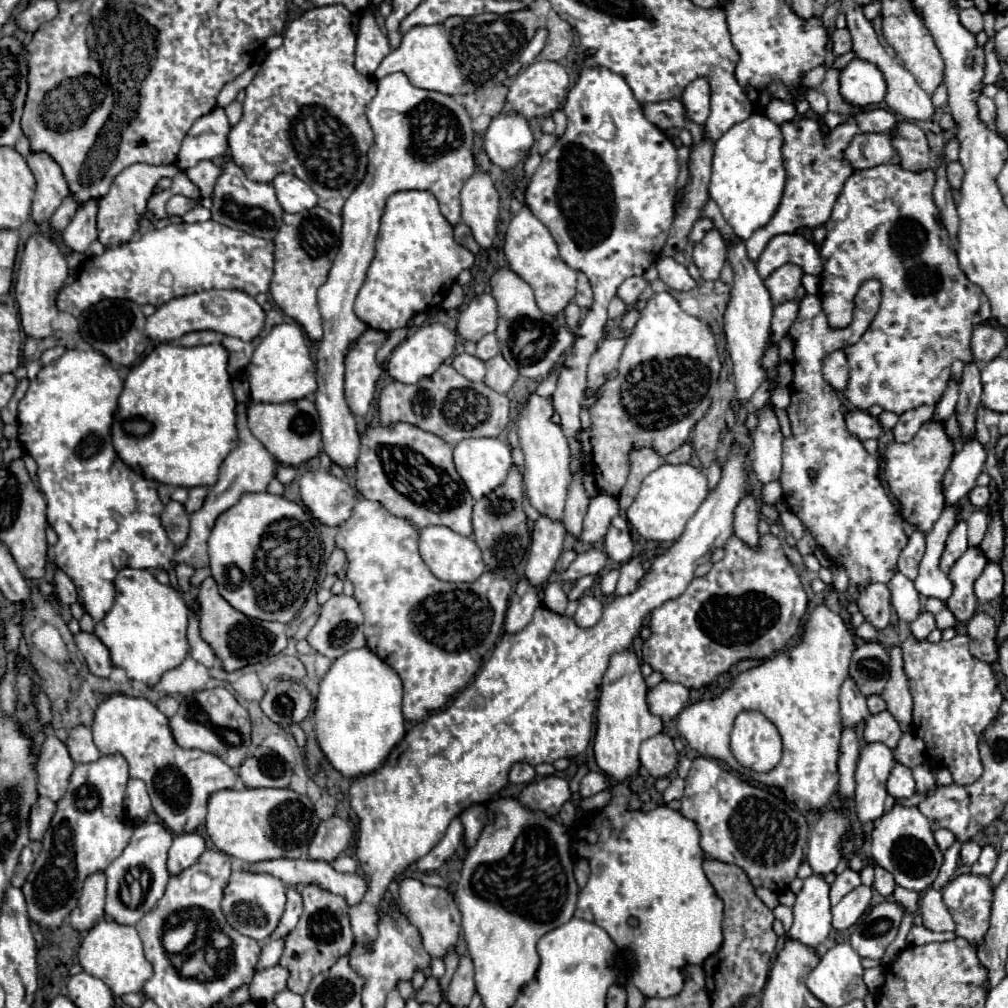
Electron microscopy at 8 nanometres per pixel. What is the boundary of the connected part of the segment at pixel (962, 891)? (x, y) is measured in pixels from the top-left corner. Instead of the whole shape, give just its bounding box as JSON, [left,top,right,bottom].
[941,874,993,944]

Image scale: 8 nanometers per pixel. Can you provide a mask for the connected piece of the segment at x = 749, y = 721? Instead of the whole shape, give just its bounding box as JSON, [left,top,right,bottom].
[731,710,781,772]

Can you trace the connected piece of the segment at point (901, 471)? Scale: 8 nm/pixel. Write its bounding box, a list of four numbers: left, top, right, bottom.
[883,422,953,534]

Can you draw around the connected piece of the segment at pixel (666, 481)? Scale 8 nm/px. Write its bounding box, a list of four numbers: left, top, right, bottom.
[627,464,709,542]

